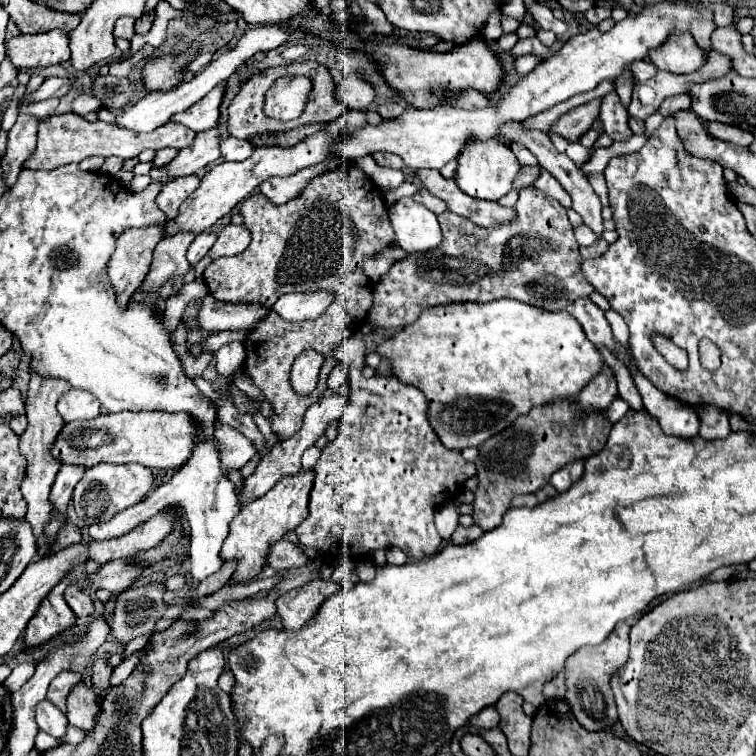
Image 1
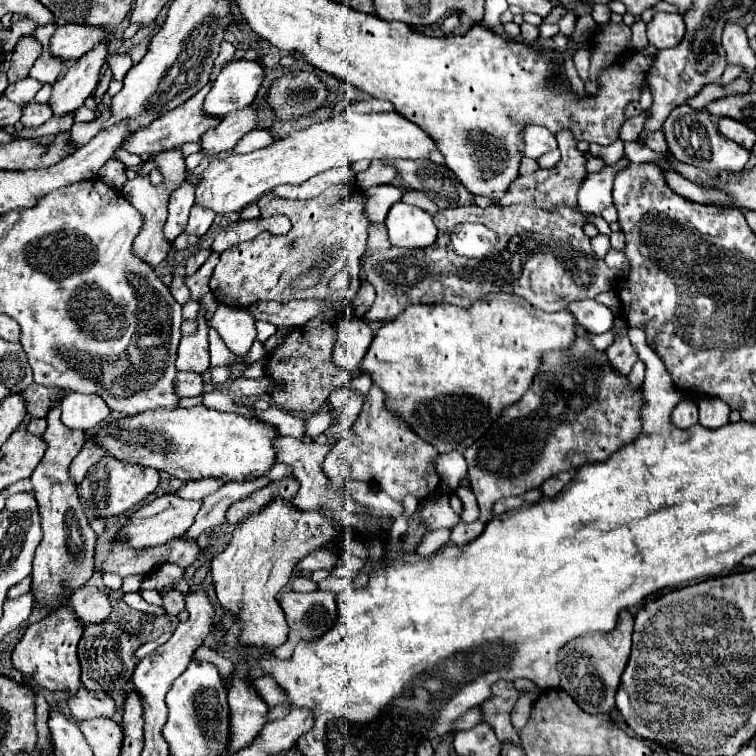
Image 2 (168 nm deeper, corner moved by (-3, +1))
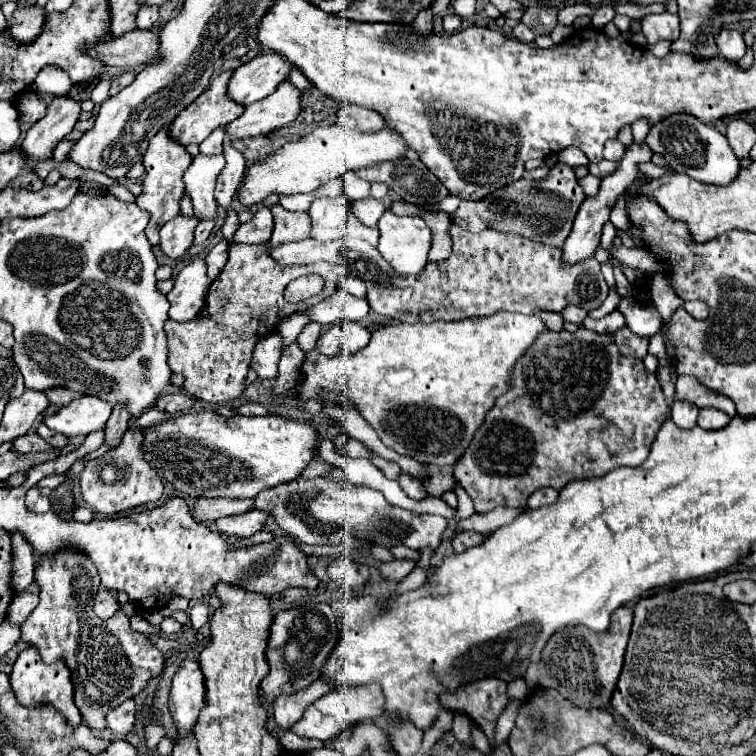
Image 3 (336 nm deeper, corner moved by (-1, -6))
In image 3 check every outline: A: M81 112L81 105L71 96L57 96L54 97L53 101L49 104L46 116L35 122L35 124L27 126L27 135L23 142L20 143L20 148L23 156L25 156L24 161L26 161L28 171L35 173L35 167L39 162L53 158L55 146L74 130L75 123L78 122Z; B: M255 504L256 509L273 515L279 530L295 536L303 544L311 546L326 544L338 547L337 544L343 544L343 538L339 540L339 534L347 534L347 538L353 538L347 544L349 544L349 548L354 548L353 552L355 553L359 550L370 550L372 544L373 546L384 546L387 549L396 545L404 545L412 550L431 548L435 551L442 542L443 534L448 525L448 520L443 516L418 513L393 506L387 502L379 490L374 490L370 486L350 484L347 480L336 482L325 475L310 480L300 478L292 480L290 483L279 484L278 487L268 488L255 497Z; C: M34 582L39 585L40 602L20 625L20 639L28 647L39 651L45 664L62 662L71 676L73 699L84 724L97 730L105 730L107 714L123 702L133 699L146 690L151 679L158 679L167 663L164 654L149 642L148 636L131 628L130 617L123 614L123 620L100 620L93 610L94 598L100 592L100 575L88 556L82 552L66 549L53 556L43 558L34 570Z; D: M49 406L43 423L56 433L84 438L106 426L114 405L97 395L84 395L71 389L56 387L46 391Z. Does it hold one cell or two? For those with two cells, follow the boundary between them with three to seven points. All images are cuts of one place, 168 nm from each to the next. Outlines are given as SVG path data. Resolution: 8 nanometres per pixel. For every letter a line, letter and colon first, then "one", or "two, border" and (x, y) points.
A: one
B: one
C: one
D: two, border (83, 395), (72, 399), (54, 413), (44, 416)

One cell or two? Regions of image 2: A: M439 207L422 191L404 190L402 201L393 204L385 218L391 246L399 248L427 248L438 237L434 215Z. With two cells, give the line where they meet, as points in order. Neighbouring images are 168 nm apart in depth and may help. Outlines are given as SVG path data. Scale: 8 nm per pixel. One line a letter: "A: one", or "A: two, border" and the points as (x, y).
A: two, border (402, 201), (415, 204), (433, 216)

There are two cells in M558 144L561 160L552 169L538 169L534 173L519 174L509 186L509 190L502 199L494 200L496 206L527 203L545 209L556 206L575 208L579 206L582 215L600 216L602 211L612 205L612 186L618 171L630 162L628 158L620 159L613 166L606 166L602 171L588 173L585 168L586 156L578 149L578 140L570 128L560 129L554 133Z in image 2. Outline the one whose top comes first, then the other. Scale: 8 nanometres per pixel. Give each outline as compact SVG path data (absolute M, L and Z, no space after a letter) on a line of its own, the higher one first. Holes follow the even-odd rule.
M570 128L560 129L554 133L558 144L561 160L552 169L538 169L534 173L519 174L509 186L509 190L502 199L494 200L496 206L508 206L511 204L527 203L537 205L545 209L556 206L575 208L578 206L578 191L587 174L585 168L586 156L578 149L578 140Z
M620 159L613 166L606 166L602 171L585 174L578 191L579 212L582 215L600 216L602 211L612 205L612 186L618 171L630 162Z

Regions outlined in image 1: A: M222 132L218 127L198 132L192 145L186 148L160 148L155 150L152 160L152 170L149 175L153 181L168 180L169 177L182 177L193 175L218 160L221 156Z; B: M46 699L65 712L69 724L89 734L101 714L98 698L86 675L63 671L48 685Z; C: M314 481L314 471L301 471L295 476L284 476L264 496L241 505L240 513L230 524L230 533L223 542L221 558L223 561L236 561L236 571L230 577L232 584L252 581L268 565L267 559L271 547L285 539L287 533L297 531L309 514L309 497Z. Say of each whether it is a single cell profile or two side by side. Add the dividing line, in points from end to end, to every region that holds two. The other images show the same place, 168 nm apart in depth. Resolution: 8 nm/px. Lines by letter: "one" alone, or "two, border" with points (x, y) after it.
A: two, border (179, 151), (176, 157), (164, 165), (153, 167)
B: two, border (86, 682), (77, 684), (70, 691), (66, 698), (65, 713)
C: one

